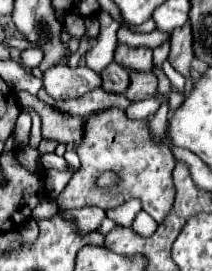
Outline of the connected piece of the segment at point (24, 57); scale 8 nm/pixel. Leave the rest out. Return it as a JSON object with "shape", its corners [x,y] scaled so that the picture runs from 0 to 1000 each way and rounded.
{"shape":[[[142,173],[142,181],[123,181],[123,188],[94,196],[94,225],[104,225],[113,247],[160,255],[160,247],[179,247],[189,225],[198,225],[198,188],[170,181],[170,173]]]}

